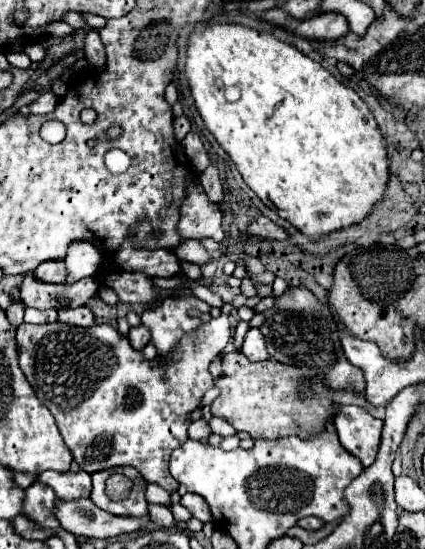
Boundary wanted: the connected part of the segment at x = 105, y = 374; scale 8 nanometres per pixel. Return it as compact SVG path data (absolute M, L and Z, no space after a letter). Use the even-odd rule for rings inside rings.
M221 311L219 317L205 325L199 325L191 335L179 341L179 351L163 357L165 361L147 361L143 351L135 351L125 335L113 325L95 325L89 329L63 325L59 321L47 325L21 323L17 329L19 365L31 383L37 399L51 411L57 427L65 439L65 445L73 453L77 465L87 471L103 471L119 465L135 467L147 483L157 483L165 491L177 491L179 483L171 479L167 459L171 451L189 439L187 429L191 425L189 413L201 407L201 399L207 389L213 387L213 377L209 373L211 359L219 355L229 343L229 313Z

